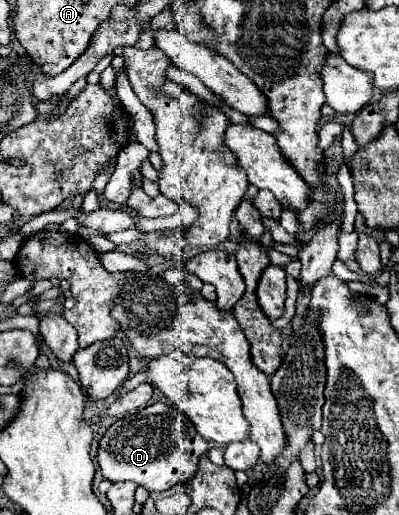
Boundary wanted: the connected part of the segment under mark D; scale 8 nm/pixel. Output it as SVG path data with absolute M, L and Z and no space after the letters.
M151 404L137 414L125 416L111 424L99 440L97 464L101 474L109 482L131 480L149 492L163 492L173 488L177 482L187 482L197 470L197 462L211 450L211 442L203 440L191 420L175 404Z

